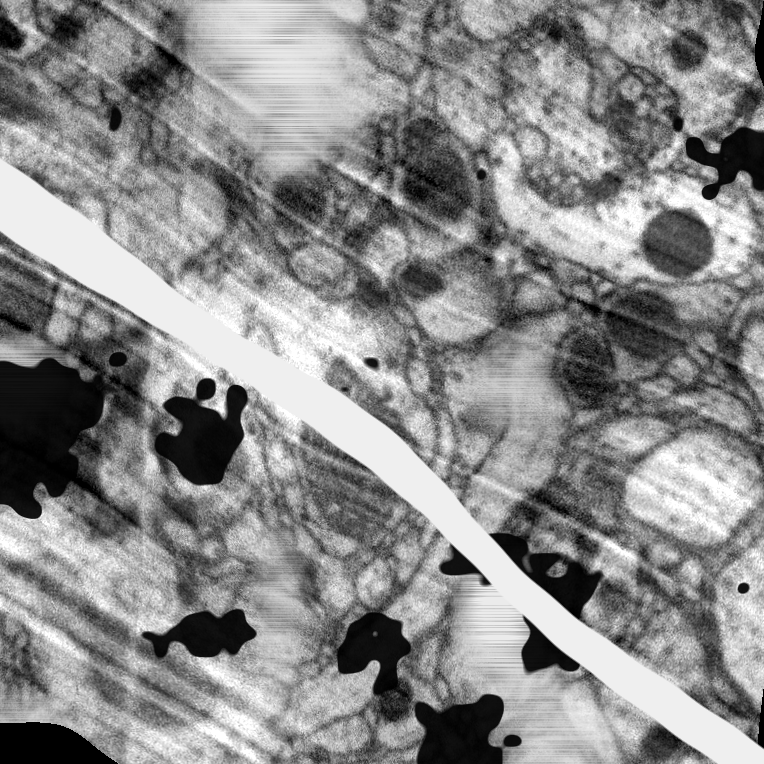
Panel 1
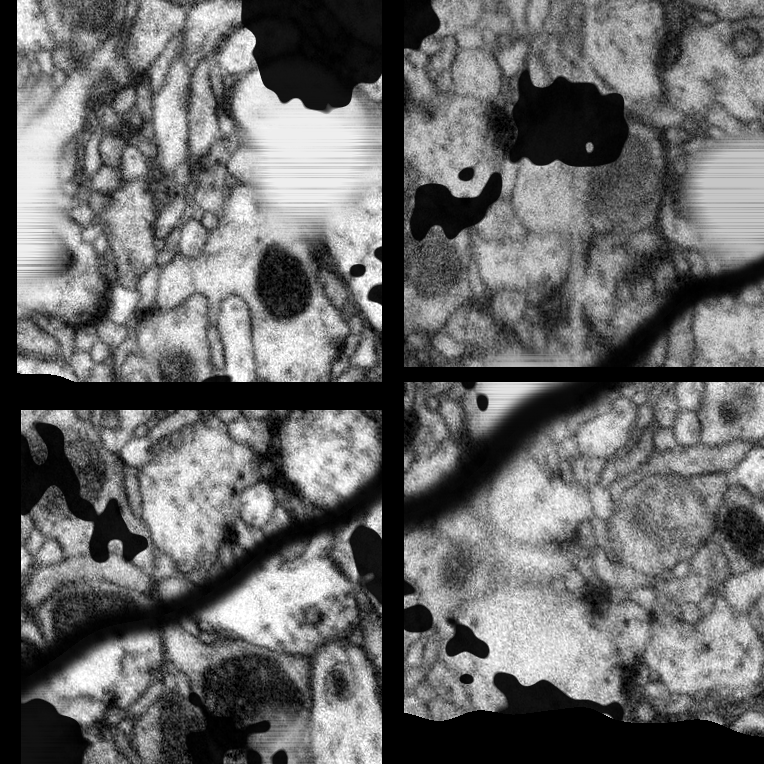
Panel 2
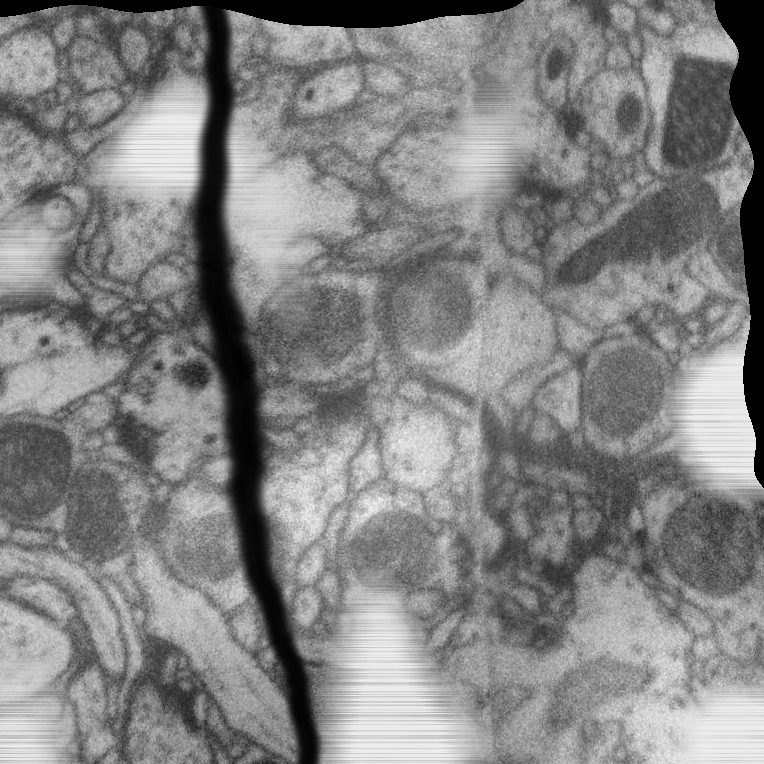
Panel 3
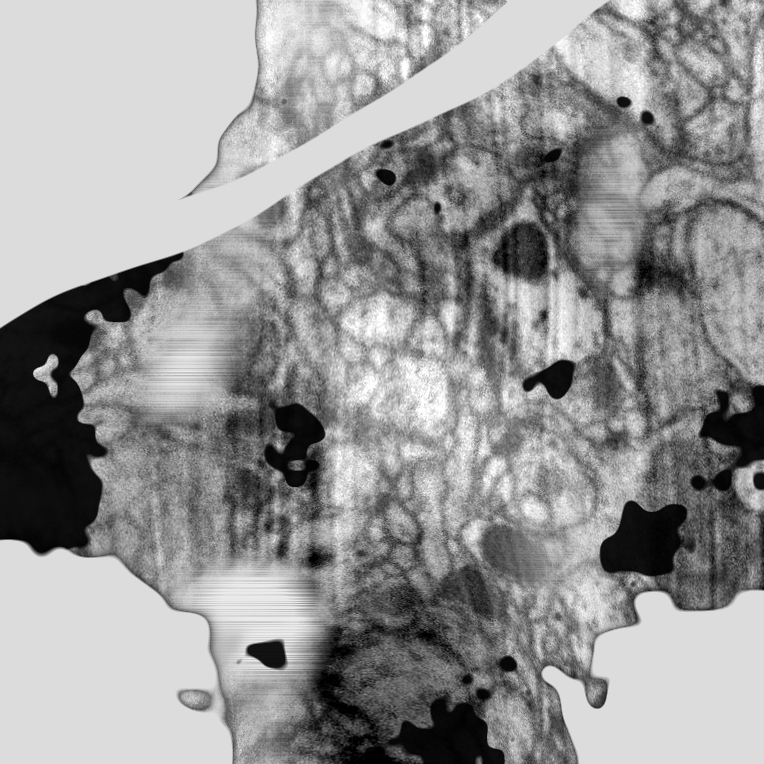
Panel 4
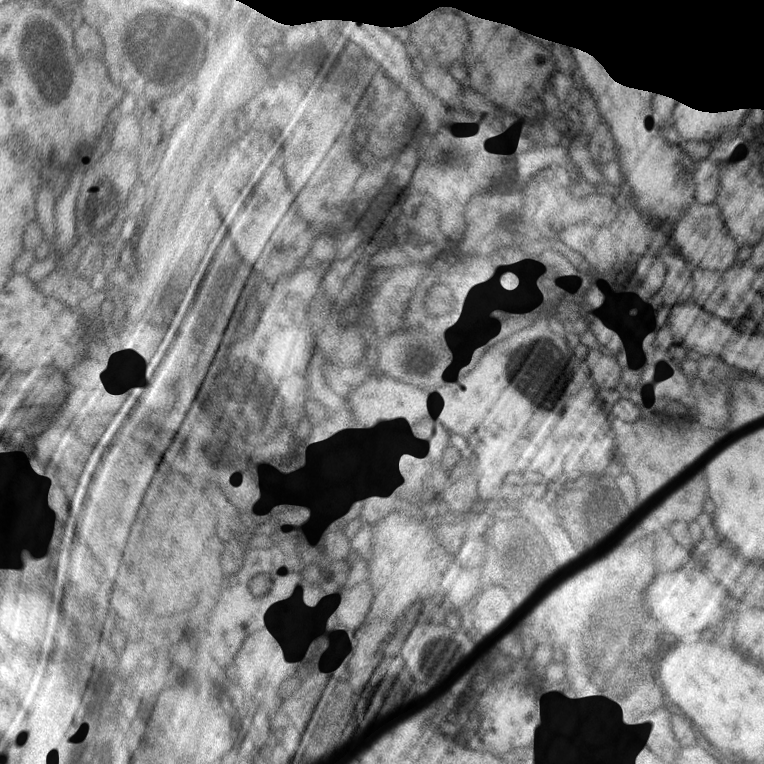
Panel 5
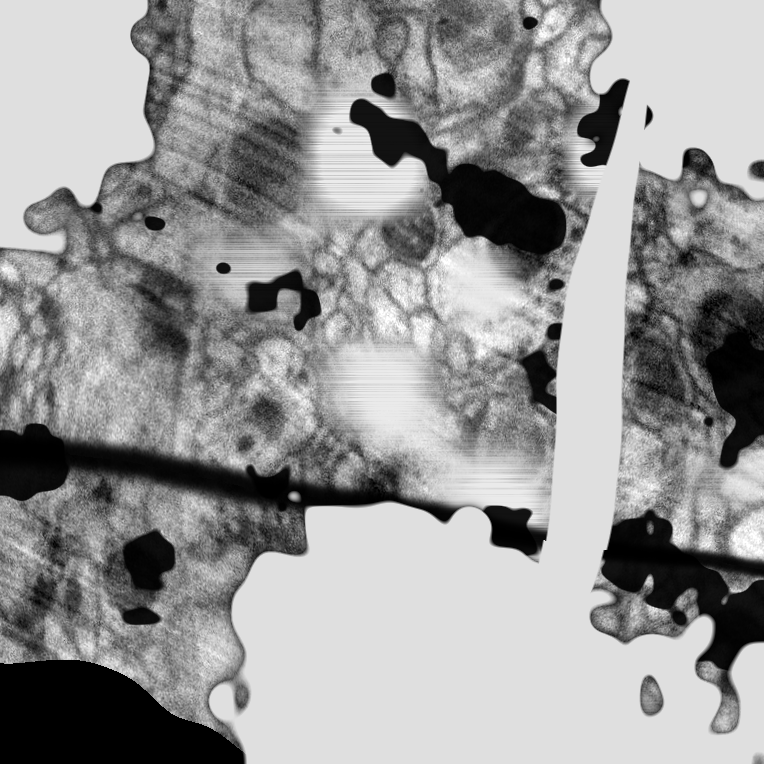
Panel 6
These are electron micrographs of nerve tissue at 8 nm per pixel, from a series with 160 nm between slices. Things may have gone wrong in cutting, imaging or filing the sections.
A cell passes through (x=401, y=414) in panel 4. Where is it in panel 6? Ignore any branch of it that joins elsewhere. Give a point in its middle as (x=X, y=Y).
(x=388, y=320)

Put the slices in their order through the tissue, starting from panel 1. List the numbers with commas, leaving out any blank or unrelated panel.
1, 3, 2, 6, 5, 4

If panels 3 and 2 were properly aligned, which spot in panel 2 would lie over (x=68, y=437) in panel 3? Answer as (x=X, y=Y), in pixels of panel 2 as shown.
(x=199, y=668)

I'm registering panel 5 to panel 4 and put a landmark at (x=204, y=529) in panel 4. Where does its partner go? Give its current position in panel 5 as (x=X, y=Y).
(x=193, y=569)

